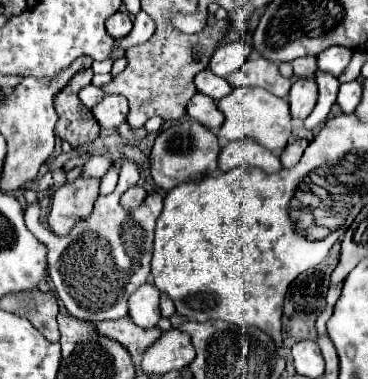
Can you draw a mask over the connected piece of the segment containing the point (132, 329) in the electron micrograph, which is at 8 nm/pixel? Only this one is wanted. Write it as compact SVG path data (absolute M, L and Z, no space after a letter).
M129 316L119 320L103 320L97 324L99 332L105 336L111 336L113 340L121 342L131 356L143 354L163 332L159 326L153 328L139 328Z

